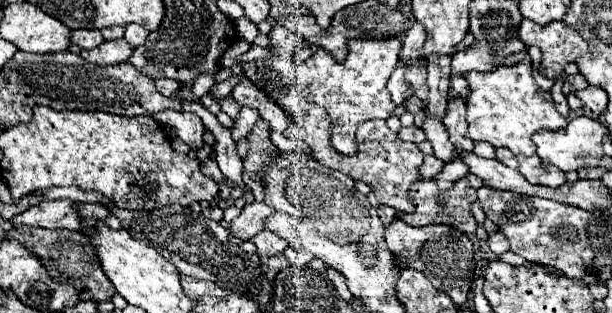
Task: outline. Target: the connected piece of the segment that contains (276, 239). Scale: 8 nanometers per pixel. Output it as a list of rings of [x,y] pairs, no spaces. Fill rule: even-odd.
[[[267,229],[259,234],[255,234],[251,242],[257,246],[257,254],[259,254],[261,258],[272,257],[279,252],[283,252],[288,247],[286,240],[283,240],[283,238]]]

